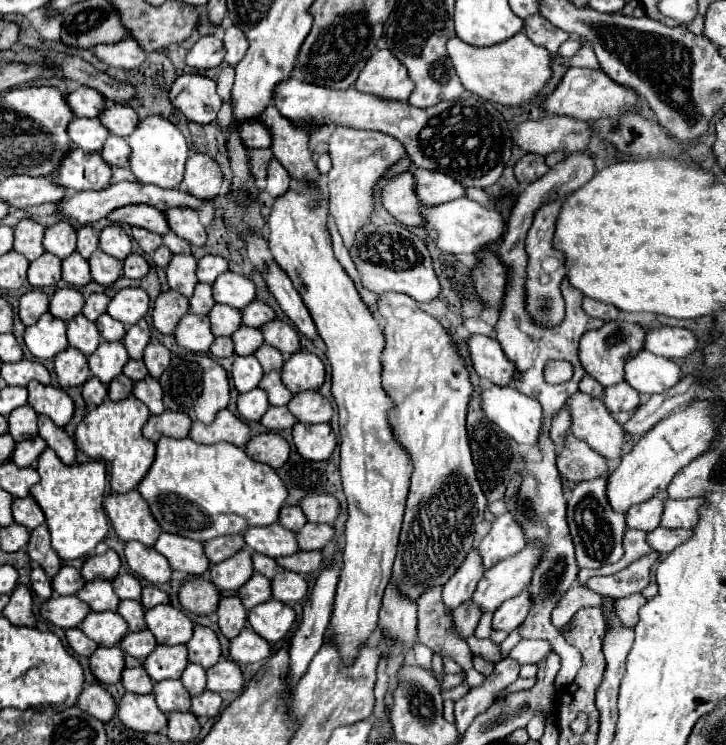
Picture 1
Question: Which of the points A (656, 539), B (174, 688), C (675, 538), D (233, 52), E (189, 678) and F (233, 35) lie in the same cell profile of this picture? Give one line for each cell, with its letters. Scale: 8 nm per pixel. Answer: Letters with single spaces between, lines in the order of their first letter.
A C
B
D F
E

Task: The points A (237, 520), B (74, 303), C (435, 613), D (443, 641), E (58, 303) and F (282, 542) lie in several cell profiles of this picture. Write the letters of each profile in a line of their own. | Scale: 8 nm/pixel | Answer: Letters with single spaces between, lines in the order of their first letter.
A
B E
C D
F

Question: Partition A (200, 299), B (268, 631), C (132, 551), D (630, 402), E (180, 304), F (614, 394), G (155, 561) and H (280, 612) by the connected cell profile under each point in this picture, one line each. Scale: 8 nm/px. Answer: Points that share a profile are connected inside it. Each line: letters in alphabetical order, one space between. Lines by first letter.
A
B H
C G
D F
E

